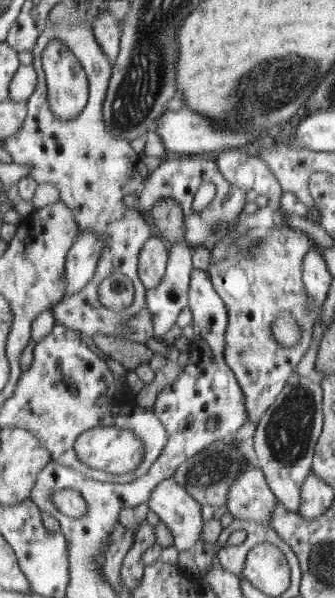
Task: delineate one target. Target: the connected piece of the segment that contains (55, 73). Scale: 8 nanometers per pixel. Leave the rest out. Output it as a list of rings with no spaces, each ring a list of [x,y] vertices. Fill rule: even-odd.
[[[55,38],[47,46],[42,55],[42,65],[46,77],[46,86],[48,89],[48,100],[51,112],[59,120],[71,120],[81,113],[81,110],[87,105],[89,82],[83,66],[67,45],[61,40]]]

